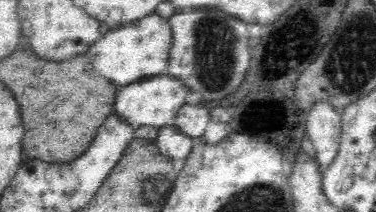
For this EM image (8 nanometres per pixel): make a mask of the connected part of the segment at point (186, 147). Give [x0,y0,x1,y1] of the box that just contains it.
[155,125,193,166]

